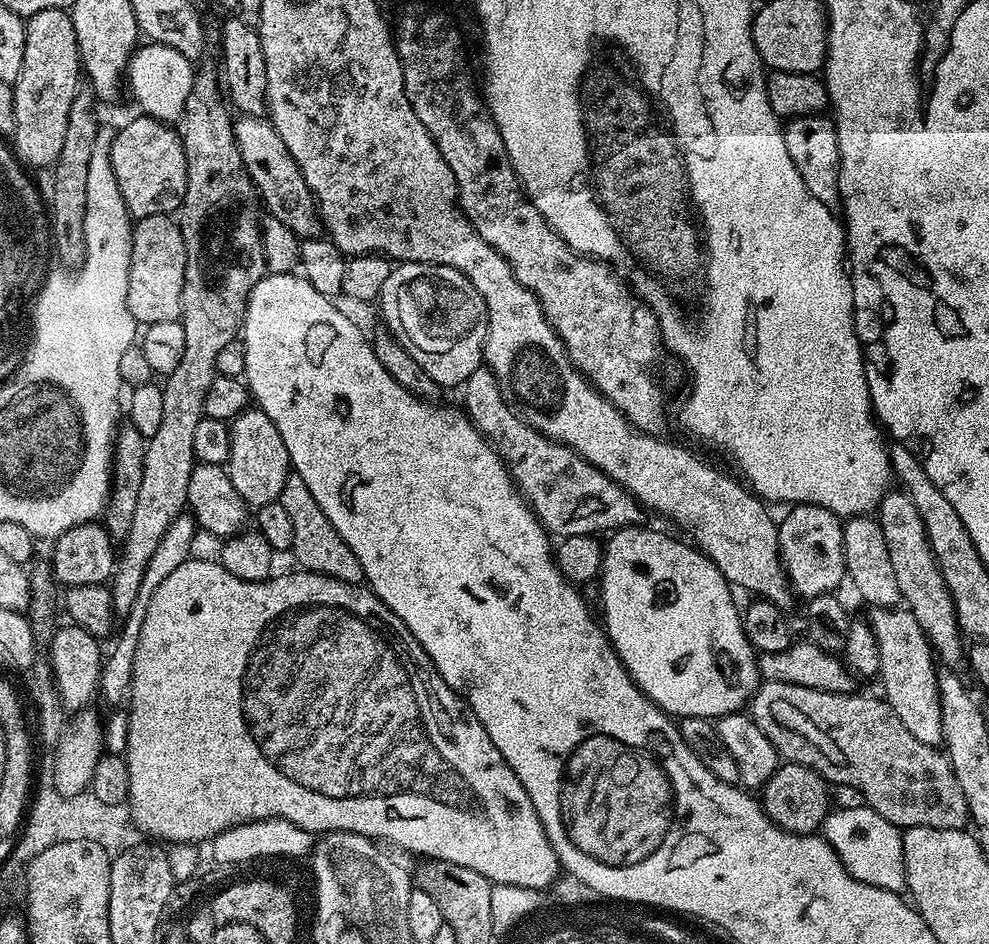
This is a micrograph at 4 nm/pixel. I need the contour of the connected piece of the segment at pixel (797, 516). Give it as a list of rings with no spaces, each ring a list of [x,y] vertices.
[[[798,504],[785,512],[788,513],[777,525],[780,560],[793,591],[806,600],[835,591],[835,587],[846,576],[841,517],[817,504]]]

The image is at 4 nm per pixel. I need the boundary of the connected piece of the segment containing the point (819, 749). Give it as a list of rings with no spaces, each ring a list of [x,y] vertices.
[[[764,682],[752,696],[750,715],[758,730],[770,738],[785,761],[812,768],[829,785],[854,786],[862,793],[865,805],[899,830],[914,826],[930,826],[938,830],[964,828],[969,823],[966,798],[962,794],[962,786],[958,786],[958,778],[954,778],[947,755],[940,748],[918,742],[918,738],[902,726],[902,718],[894,714],[887,700],[879,695],[852,695],[824,692],[786,682]]]

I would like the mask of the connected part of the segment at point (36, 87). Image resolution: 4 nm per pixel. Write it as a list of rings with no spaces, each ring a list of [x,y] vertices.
[[[51,8],[38,10],[27,17],[24,26],[24,49],[22,50],[22,74],[18,74],[12,85],[14,98],[14,130],[10,133],[14,152],[25,165],[47,169],[55,164],[62,150],[62,141],[66,138],[66,117],[70,115],[70,106],[74,103],[74,94],[82,83],[82,65],[78,38],[74,34],[74,22],[65,9]]]

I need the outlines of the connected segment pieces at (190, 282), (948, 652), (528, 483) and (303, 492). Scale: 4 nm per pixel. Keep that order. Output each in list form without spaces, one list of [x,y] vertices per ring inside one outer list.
[[[204,68],[192,78],[192,89],[186,98],[184,115],[178,121],[180,141],[184,143],[186,154],[186,194],[184,203],[178,209],[180,233],[186,246],[186,274],[182,286],[182,302],[184,310],[184,349],[182,362],[174,366],[174,370],[162,384],[162,422],[153,436],[147,437],[144,445],[144,465],[142,466],[142,486],[138,486],[138,503],[134,505],[134,518],[130,532],[122,543],[116,566],[110,581],[112,601],[117,617],[127,616],[134,596],[138,594],[138,586],[142,585],[143,574],[147,563],[158,549],[162,536],[170,524],[185,511],[190,490],[190,474],[193,464],[197,463],[194,454],[194,429],[204,415],[204,399],[206,390],[210,390],[210,382],[218,375],[216,363],[218,354],[226,346],[226,342],[237,339],[244,326],[244,315],[250,294],[254,286],[266,274],[264,267],[264,247],[260,230],[262,227],[261,213],[256,213],[258,193],[248,177],[246,166],[242,162],[242,154],[238,154],[238,142],[234,138],[234,112],[222,91],[222,80],[210,69]]]
[[[891,489],[880,500],[876,519],[886,540],[901,599],[905,601],[907,609],[914,614],[915,620],[922,626],[937,659],[947,667],[957,667],[956,664],[959,660],[961,663],[964,656],[964,645],[962,646],[960,642],[962,633],[957,626],[957,614],[913,500],[904,491]]]
[[[482,366],[474,370],[462,392],[463,411],[502,457],[517,490],[524,495],[549,537],[596,536],[645,523],[645,509],[617,480],[602,474],[602,470],[586,462],[572,448],[542,435],[521,418],[515,407],[510,406],[491,368]]]
[[[289,474],[286,478],[286,486],[282,486],[280,495],[280,505],[286,509],[286,514],[290,514],[290,523],[294,526],[294,542],[292,543],[291,555],[296,555],[296,560],[301,569],[305,572],[317,572],[330,578],[338,578],[347,584],[363,585],[365,583],[362,562],[346,546],[342,534],[334,530],[330,518],[322,514],[322,506],[318,506],[314,494],[310,494],[310,486],[302,482],[302,478],[295,474]]]

